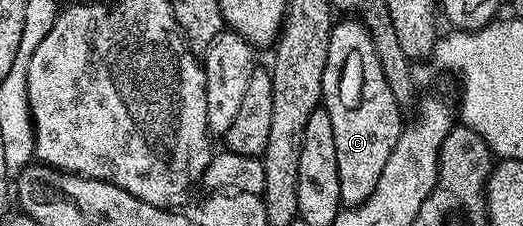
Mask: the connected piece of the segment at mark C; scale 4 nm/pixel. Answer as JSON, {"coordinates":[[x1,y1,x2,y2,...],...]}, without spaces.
{"coordinates":[[360,18,334,22,329,33,327,65,323,69,321,102,335,133,335,161,339,161,339,197,342,208,360,207,375,193,379,173,403,130,403,110,387,85,369,28]]}

